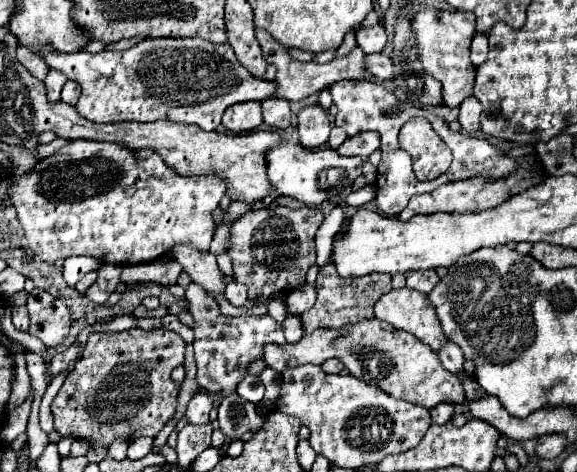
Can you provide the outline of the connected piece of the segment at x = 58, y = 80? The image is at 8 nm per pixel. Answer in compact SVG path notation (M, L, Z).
M54 69L48 73L48 77L44 79L44 85L46 85L46 91L48 91L48 101L52 101L52 103L60 101L60 91L62 91L64 83L66 83L64 73L54 71Z

